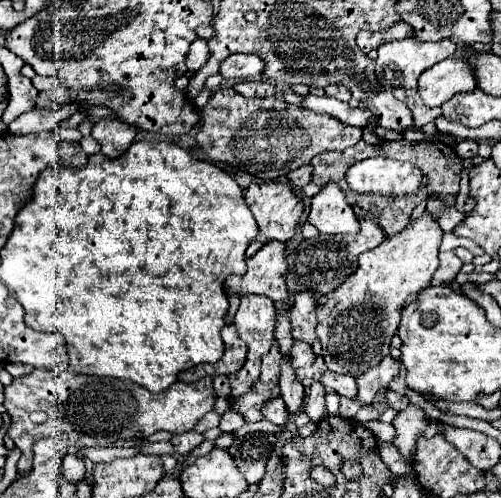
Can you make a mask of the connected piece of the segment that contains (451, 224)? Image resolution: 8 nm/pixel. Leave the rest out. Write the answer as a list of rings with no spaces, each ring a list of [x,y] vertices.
[[[435,196],[429,198],[427,210],[429,210],[429,212],[435,212],[435,214],[439,216],[439,226],[441,226],[443,232],[453,232],[453,228],[459,226],[459,224],[461,224],[461,218],[463,218],[463,214],[455,208],[455,204],[441,202],[441,200],[437,200]]]

